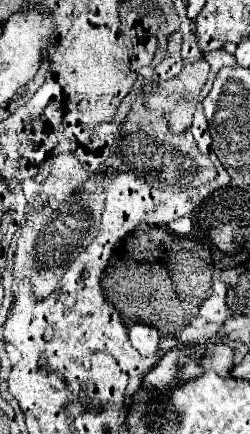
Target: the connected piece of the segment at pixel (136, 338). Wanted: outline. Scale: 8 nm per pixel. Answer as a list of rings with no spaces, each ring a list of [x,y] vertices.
[[[129,324],[127,326],[127,336],[131,340],[131,346],[141,354],[141,356],[153,356],[159,348],[159,334],[155,328],[147,324]]]

